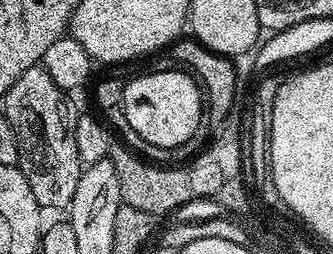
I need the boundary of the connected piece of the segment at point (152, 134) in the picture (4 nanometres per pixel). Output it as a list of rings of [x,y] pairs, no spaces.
[[[169,68],[155,74],[142,74],[127,81],[123,88],[124,114],[137,136],[148,144],[172,152],[182,146],[203,125],[202,97],[198,85],[185,70]]]

